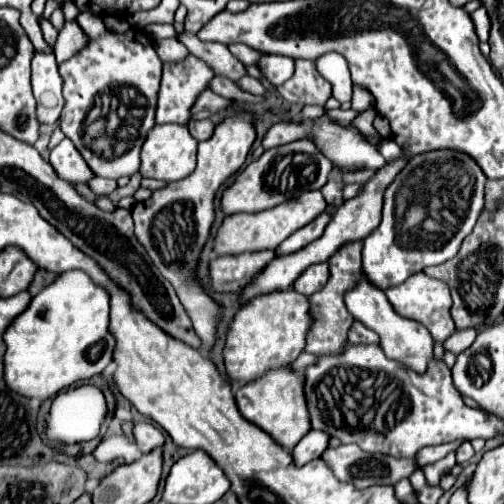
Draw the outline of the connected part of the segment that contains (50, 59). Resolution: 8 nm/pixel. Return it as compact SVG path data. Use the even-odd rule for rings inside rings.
M39 54L31 62L33 66L33 96L37 100L37 120L39 124L55 124L63 110L63 78L59 74L53 54Z

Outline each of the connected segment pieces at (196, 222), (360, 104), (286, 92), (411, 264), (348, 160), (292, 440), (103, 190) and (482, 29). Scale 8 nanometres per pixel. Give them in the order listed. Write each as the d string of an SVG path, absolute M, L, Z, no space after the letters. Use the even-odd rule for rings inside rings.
M235 108L231 116L225 116L223 122L215 126L213 136L209 140L199 142L197 168L187 178L171 182L161 190L155 190L151 198L147 198L145 202L137 202L131 210L135 220L137 240L143 244L143 248L147 250L147 254L151 256L159 272L173 284L181 304L187 308L187 314L193 320L193 328L197 336L205 342L207 350L215 342L219 306L195 282L193 270L213 222L213 198L219 186L243 166L247 152L257 138L253 122L255 122L255 114L251 110Z
M353 88L353 100L351 100L353 110L363 112L363 110L367 110L371 106L371 102L373 100L371 100L369 92L363 92L363 88Z
M295 60L295 74L277 86L277 94L287 104L319 104L331 96L331 84L315 70L313 60Z
M431 150L413 156L407 166L397 174L395 182L387 188L383 200L383 220L377 230L363 242L363 270L371 284L381 290L405 282L411 274L421 272L425 266L437 266L451 260L459 244L467 234L471 234L481 210L483 210L483 190L487 176L481 166L459 150Z
M323 114L315 120L311 118L299 118L299 120L285 120L285 122L277 122L273 124L265 138L263 138L263 148L275 148L275 146L283 146L287 142L295 142L295 140L303 140L303 138L311 138L313 144L323 152L323 156L327 160L333 162L333 166L337 170L377 170L385 164L385 158L379 154L379 150L353 126L353 124L339 124L337 120L333 120L331 116Z
M277 368L275 372L267 372L259 380L241 386L235 394L235 400L241 416L267 432L285 450L293 450L295 444L305 436L305 432L311 430L303 396L303 376L297 376L289 368Z
M95 176L95 180L91 180L89 186L91 186L93 192L97 192L97 194L101 194L101 196L107 196L107 194L111 194L111 192L117 188L117 182L115 182L115 180L107 180L107 178Z
M483 6L479 10L475 10L471 14L473 18L473 24L475 24L475 30L477 30L477 36L481 42L487 42L489 38L489 28L491 28L491 22L489 22L489 16L487 16L487 10L483 10Z

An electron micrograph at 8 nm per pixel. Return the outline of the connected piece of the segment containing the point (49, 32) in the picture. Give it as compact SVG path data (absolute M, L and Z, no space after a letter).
M39 18L39 26L41 26L41 32L43 32L45 40L53 46L53 44L55 44L55 38L57 38L57 30L55 30L55 26L51 24L51 20L47 20L47 18Z

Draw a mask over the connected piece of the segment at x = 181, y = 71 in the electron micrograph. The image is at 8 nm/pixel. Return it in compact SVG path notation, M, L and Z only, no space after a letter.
M187 56L187 60L179 64L163 64L155 122L185 124L189 120L189 108L195 102L195 96L207 88L211 78L211 68L193 56Z

